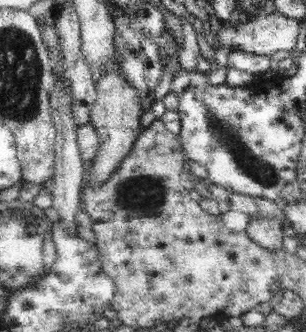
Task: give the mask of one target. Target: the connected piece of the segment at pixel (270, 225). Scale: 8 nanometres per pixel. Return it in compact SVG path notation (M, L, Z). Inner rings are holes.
M251 217L245 232L257 245L265 249L284 249L282 223L275 217Z

